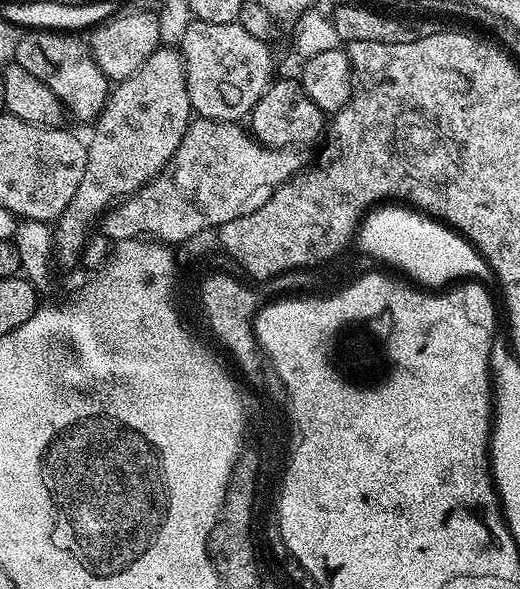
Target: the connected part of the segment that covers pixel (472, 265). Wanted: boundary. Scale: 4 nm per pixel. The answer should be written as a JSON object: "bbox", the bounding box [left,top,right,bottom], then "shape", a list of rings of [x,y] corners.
{"bbox":[356,204,494,290],"shape":[[[379,204],[368,210],[356,231],[356,244],[361,253],[401,270],[408,279],[431,290],[466,278],[485,284],[494,279],[486,259],[462,234],[407,204]]]}

